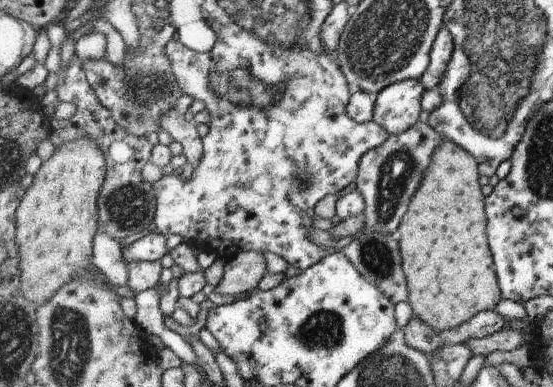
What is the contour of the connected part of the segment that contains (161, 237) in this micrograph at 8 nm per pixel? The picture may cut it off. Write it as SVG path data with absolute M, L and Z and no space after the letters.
M157 230L143 235L135 244L124 248L124 258L128 263L133 261L158 261L171 253L168 236Z

